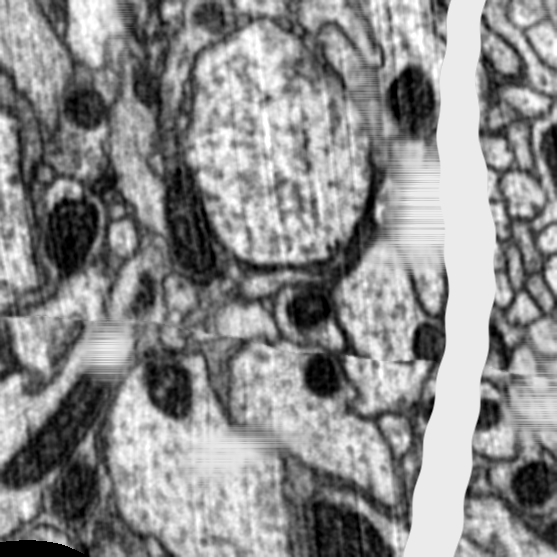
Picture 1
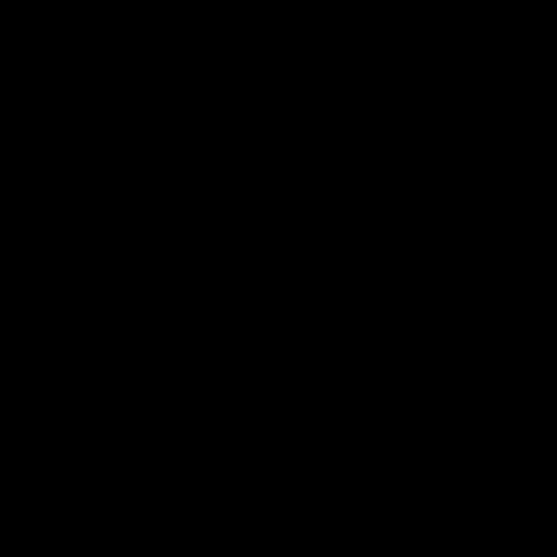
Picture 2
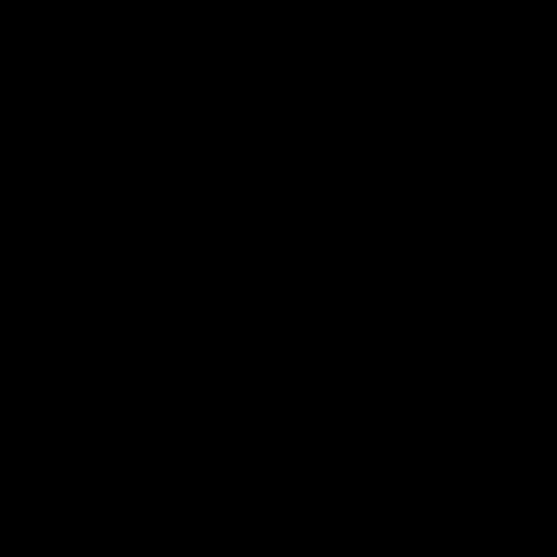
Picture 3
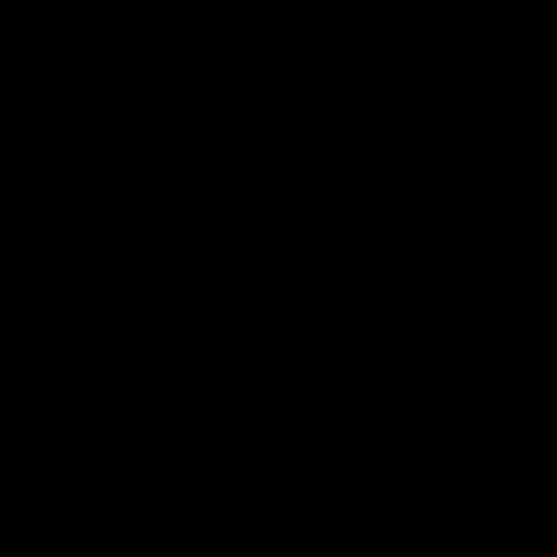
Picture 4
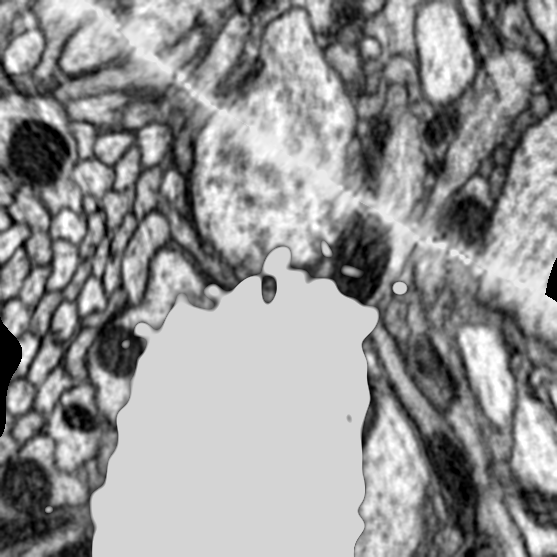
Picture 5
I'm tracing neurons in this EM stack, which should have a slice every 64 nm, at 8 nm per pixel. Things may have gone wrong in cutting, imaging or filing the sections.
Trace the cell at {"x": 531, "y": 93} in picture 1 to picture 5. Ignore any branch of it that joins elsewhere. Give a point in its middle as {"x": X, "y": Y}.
{"x": 102, "y": 111}

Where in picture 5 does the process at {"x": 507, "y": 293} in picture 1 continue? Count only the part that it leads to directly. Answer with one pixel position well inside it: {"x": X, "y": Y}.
{"x": 113, "y": 278}

